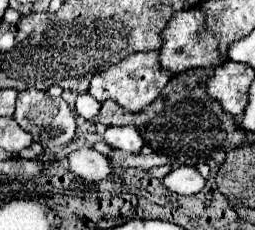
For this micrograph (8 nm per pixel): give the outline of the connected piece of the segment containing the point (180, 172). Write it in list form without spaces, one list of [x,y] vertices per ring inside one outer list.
[[[178,166],[176,170],[172,170],[162,178],[162,184],[174,194],[194,196],[204,188],[206,180],[198,174],[194,166]]]

